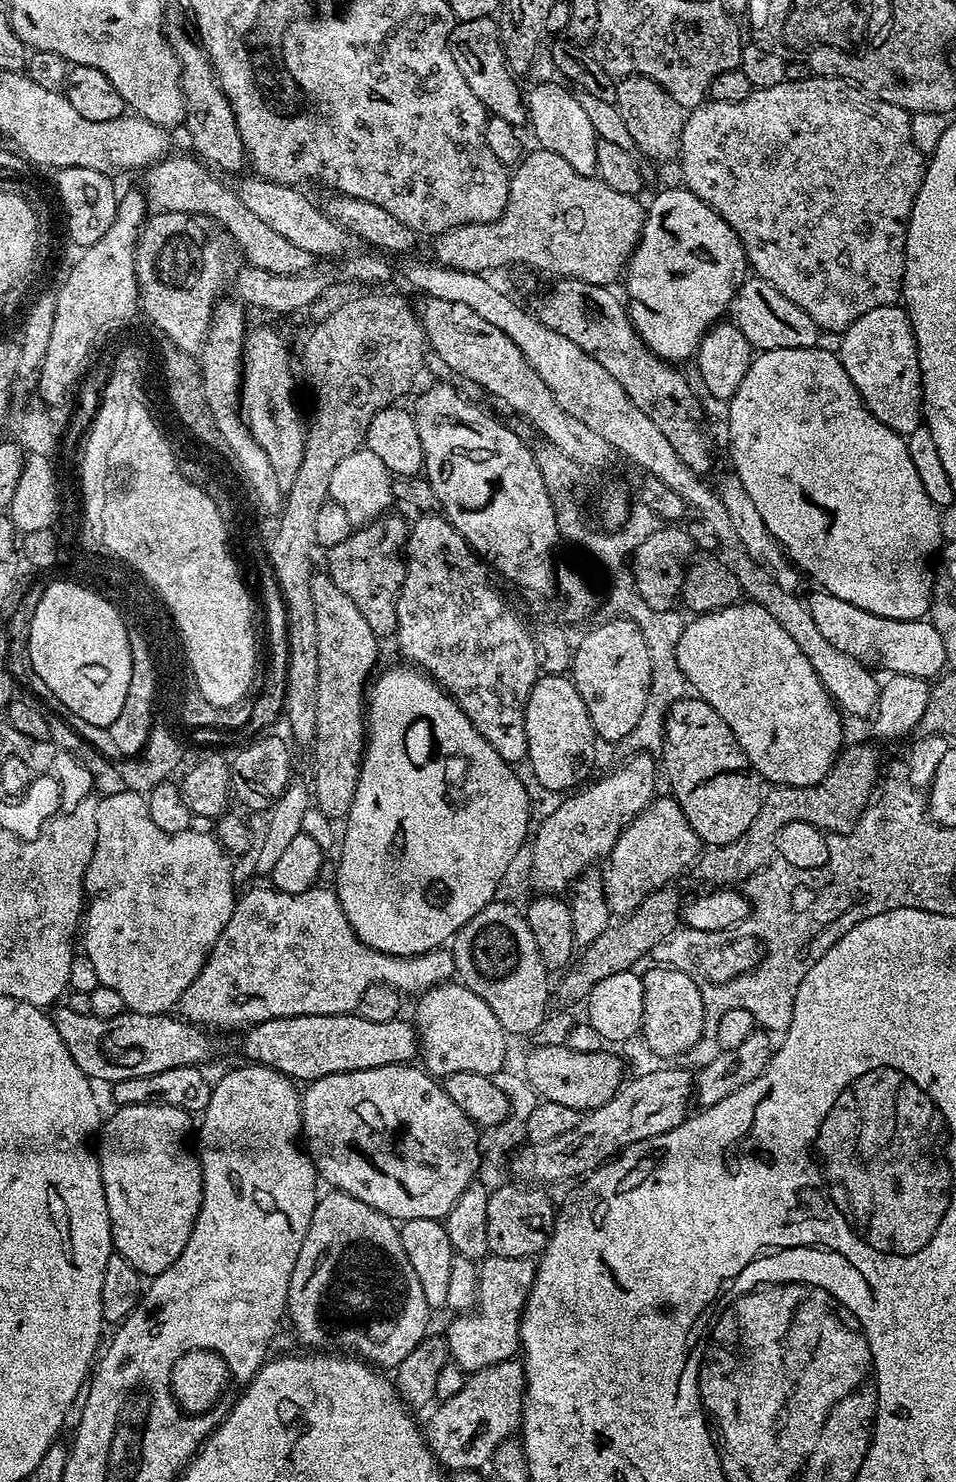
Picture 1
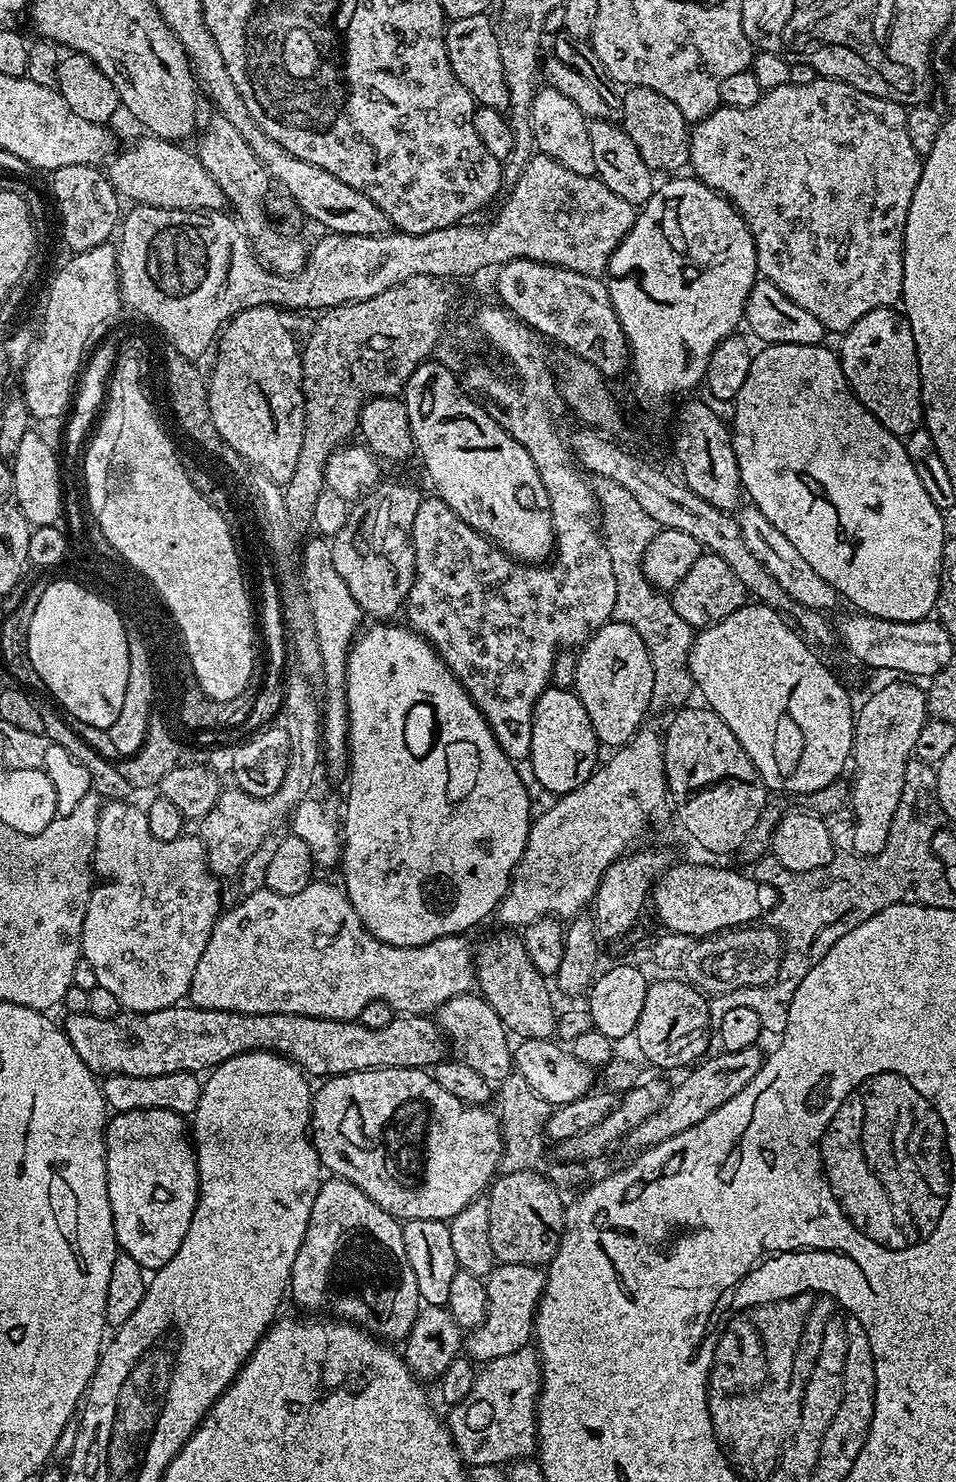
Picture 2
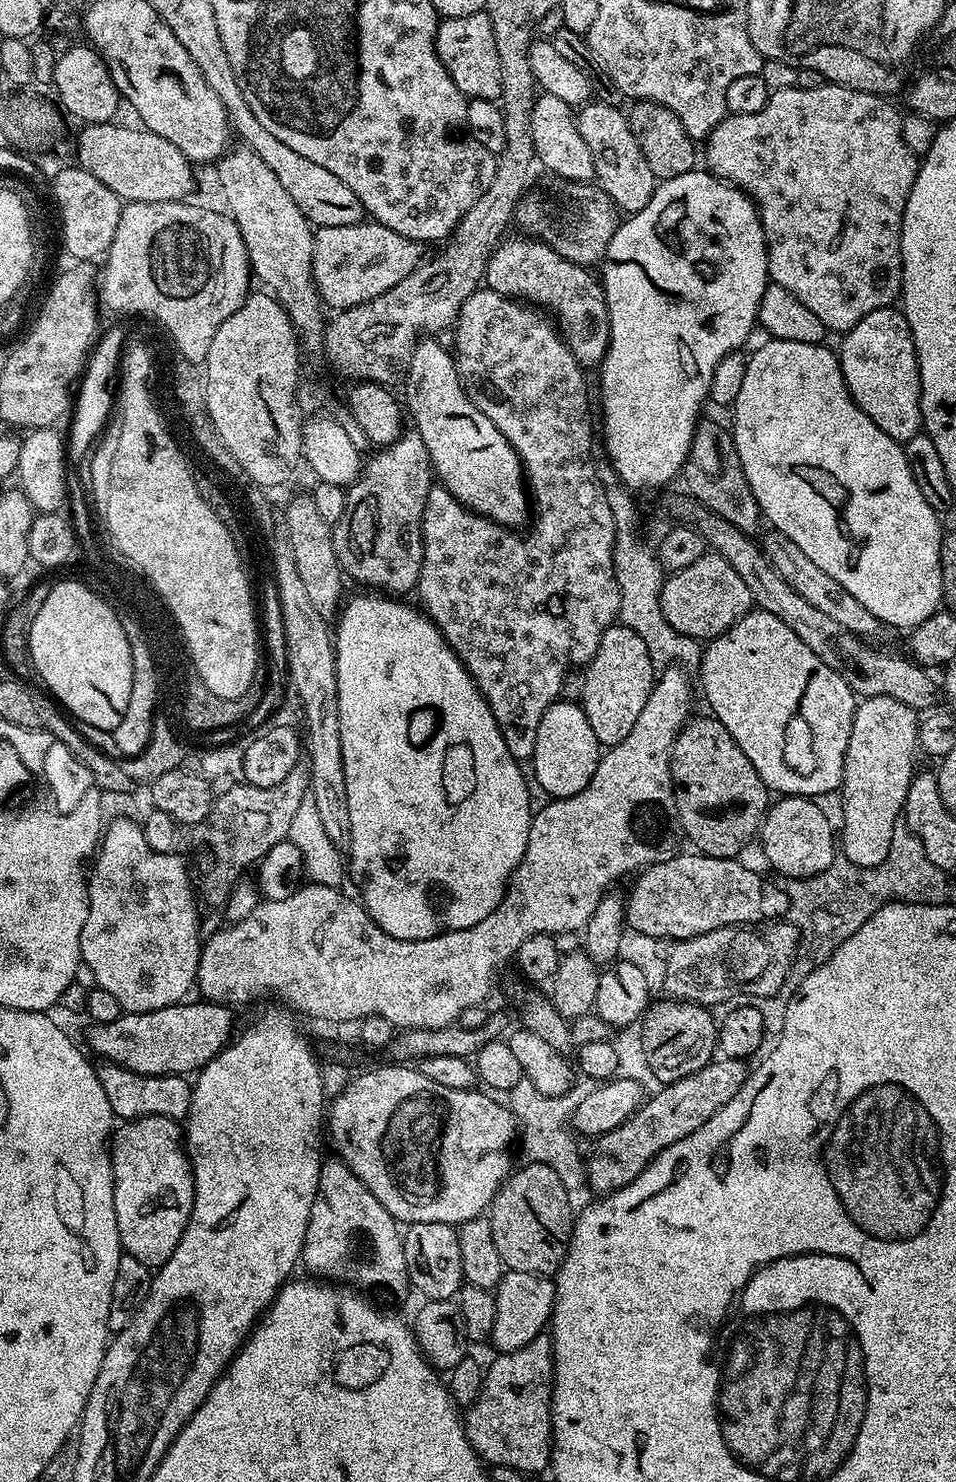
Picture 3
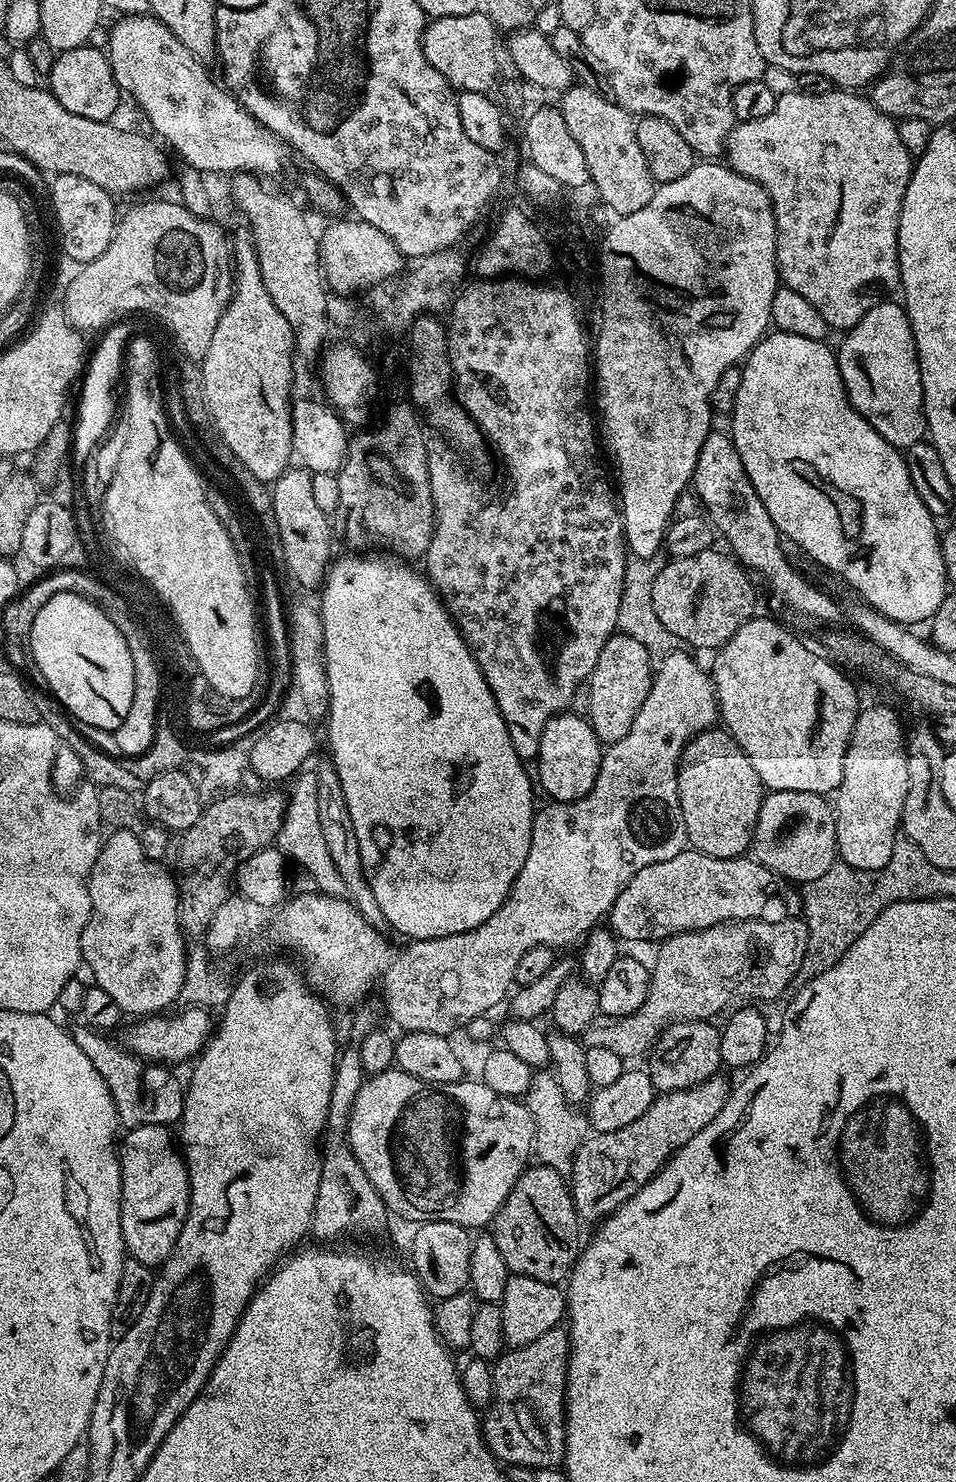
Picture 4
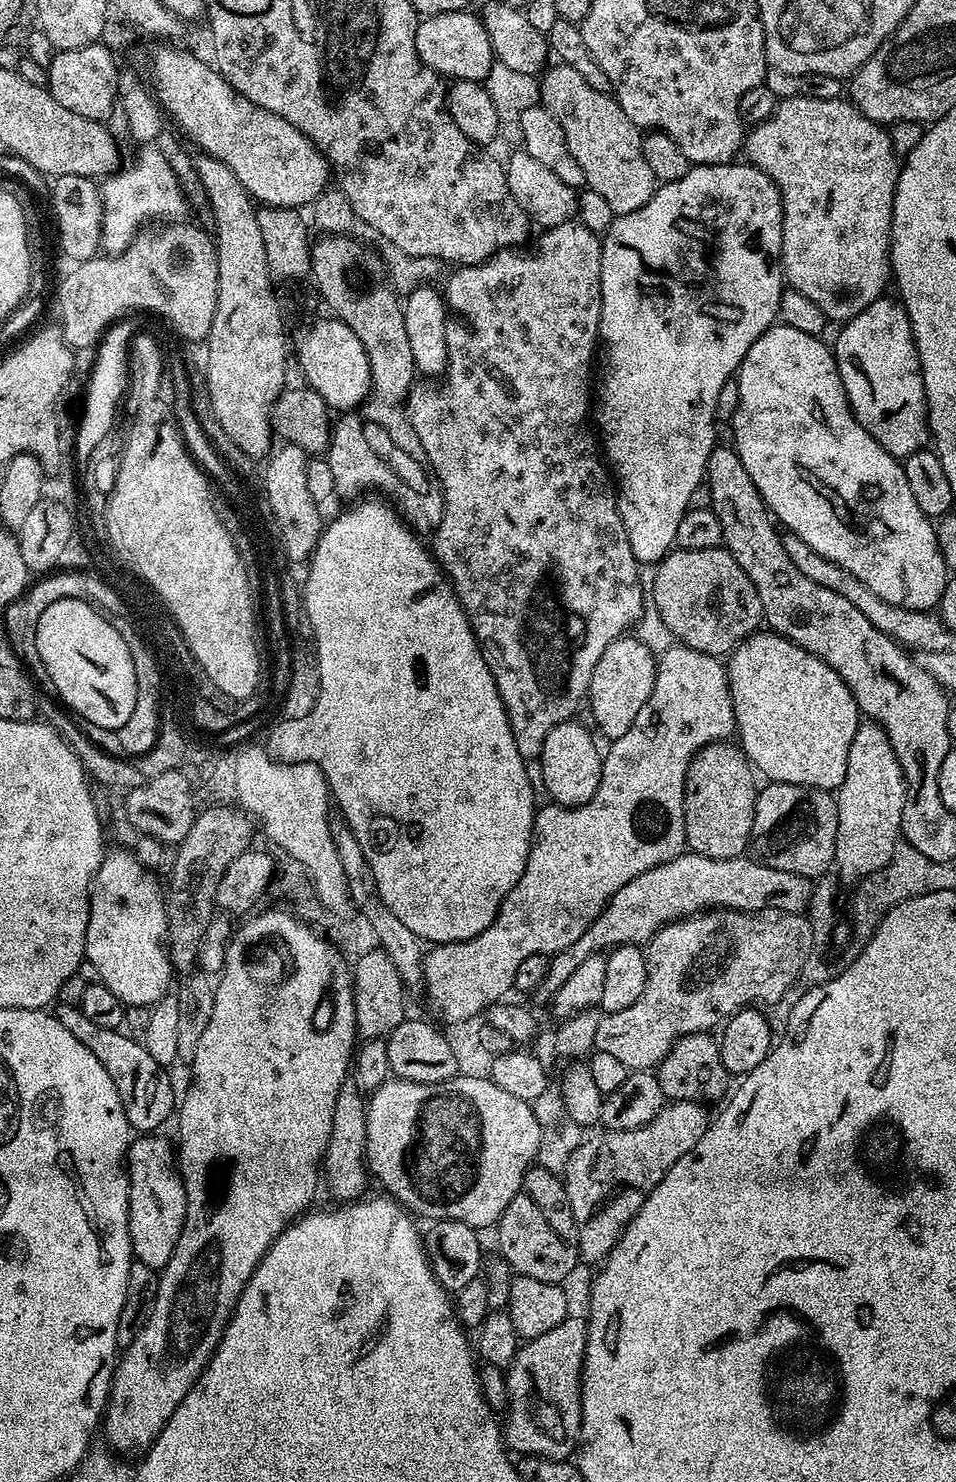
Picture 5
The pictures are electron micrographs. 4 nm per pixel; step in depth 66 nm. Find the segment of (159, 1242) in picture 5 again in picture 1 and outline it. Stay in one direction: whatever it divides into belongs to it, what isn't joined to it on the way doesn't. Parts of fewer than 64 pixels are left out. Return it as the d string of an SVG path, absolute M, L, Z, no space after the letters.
M125 1104L115 1109L117 1112L112 1117L103 1121L98 1133L98 1159L100 1162L100 1173L102 1174L102 1186L104 1187L104 1197L106 1198L106 1210L110 1214L110 1230L112 1231L112 1247L115 1255L126 1258L134 1270L140 1272L141 1277L151 1278L162 1274L166 1266L170 1266L186 1250L186 1242L190 1238L190 1230L194 1230L194 1222L200 1213L200 1203L202 1202L202 1190L204 1189L204 1179L200 1173L200 1162L195 1155L188 1153L188 1131L193 1131L194 1120L189 1113L182 1111L178 1106L166 1106L165 1104Z

